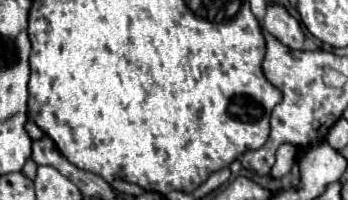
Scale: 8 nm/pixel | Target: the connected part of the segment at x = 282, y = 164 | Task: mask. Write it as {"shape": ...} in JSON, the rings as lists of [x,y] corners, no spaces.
{"shape":[[[290,143],[280,145],[278,151],[276,151],[276,163],[272,167],[272,177],[280,179],[286,173],[290,173],[292,165],[296,163],[296,155],[298,155],[298,149],[294,145],[290,145]]]}

